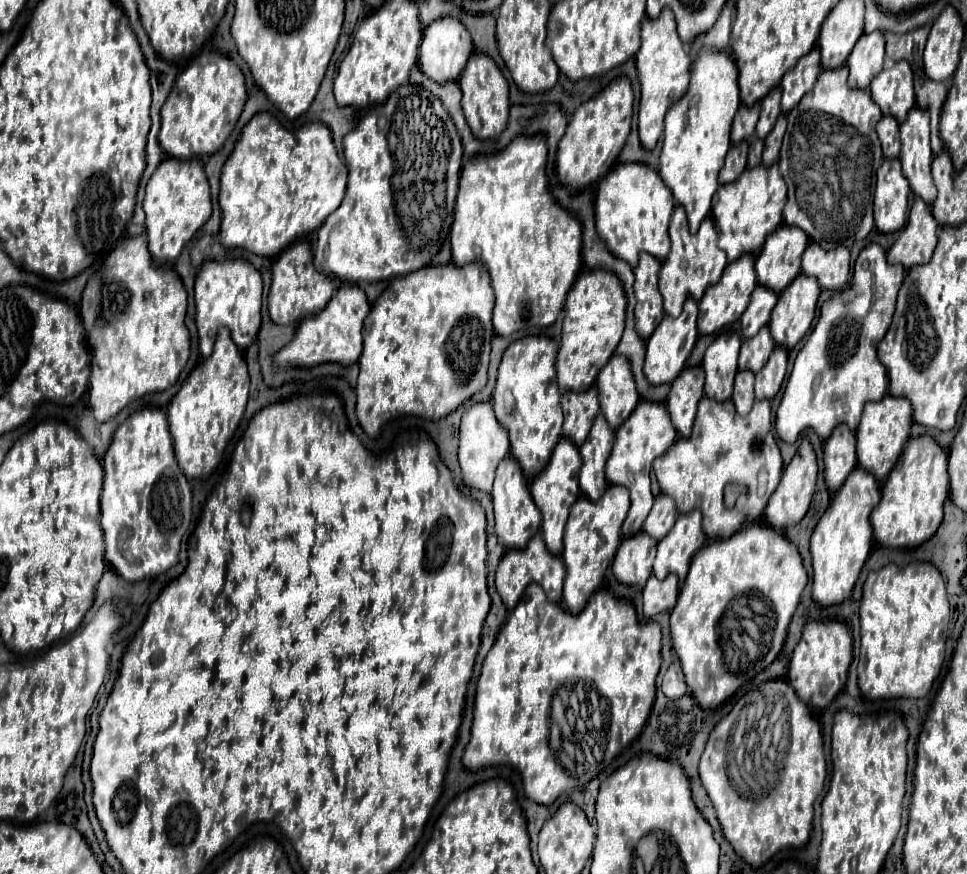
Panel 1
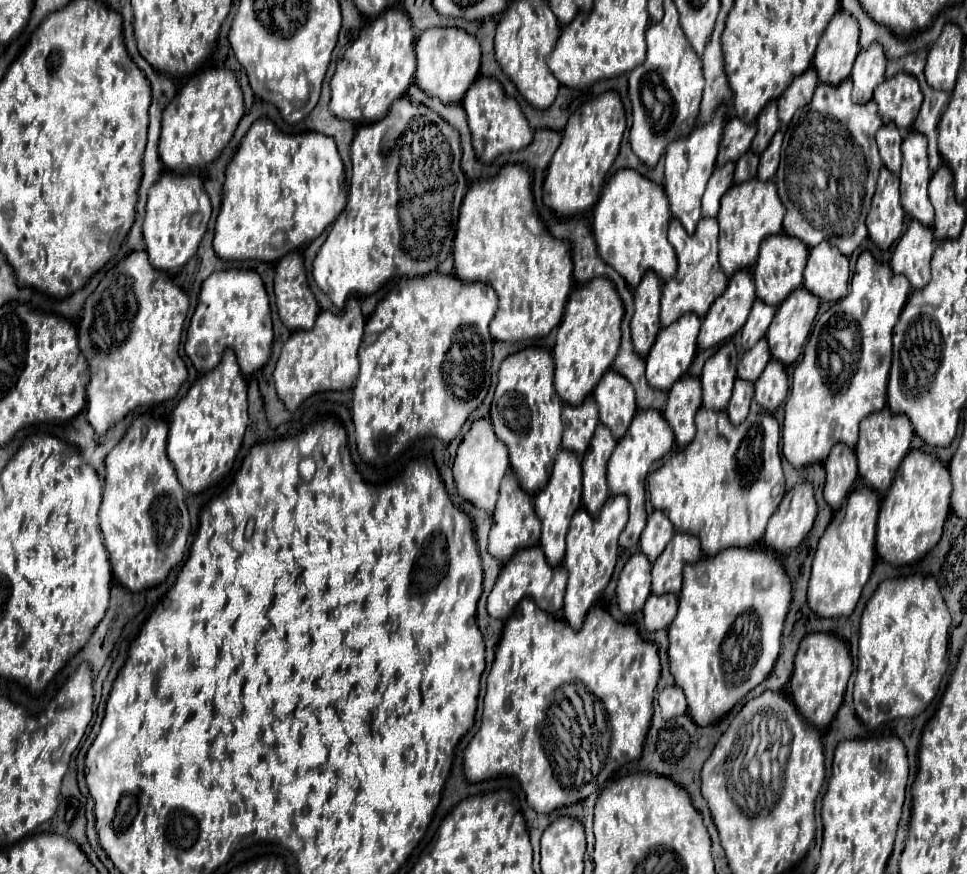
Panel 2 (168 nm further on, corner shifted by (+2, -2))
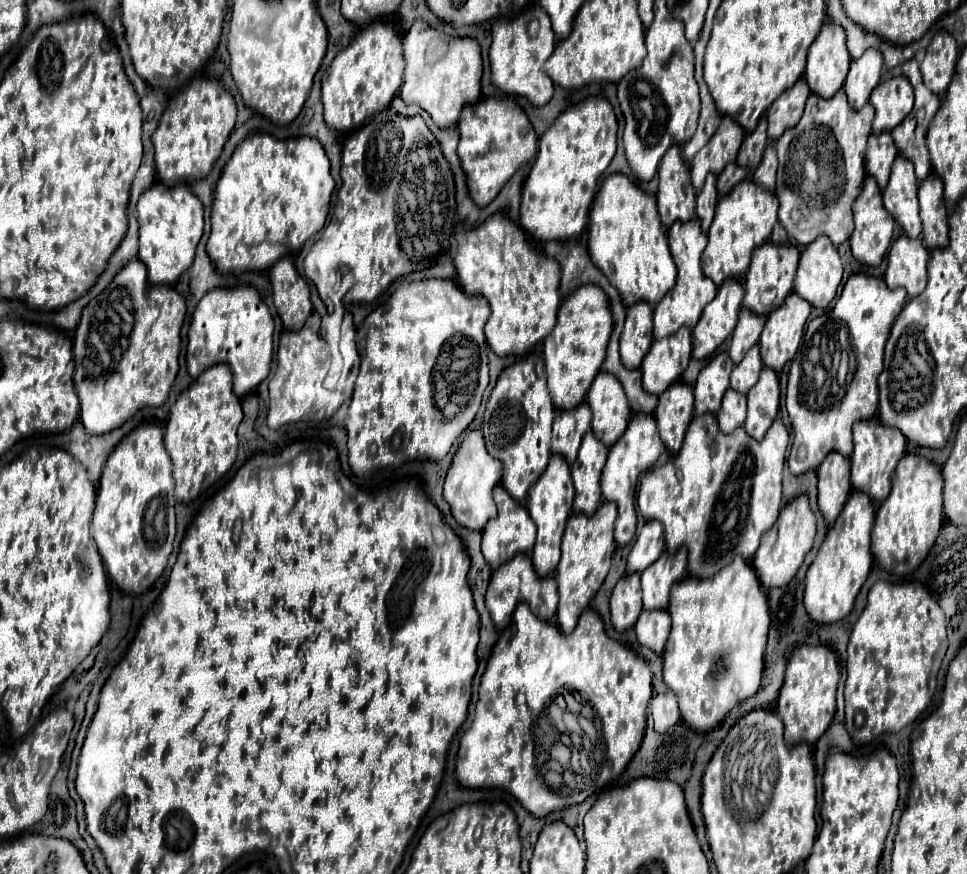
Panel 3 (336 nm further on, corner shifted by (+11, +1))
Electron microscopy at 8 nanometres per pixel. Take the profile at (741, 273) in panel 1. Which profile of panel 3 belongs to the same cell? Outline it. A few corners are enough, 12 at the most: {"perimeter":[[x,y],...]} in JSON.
{"perimeter":[[718,288],[692,328],[692,356],[710,356],[734,330],[744,288]]}

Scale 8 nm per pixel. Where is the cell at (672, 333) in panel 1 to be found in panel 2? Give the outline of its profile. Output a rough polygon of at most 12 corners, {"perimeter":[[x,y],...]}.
{"perimeter":[[687,313],[659,331],[647,381],[669,391],[697,353],[701,319]]}

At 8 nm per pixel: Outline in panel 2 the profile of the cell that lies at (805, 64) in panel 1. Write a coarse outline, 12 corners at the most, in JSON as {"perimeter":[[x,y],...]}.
{"perimeter":[[813,69],[793,79],[777,99],[781,123],[811,101],[819,79]]}

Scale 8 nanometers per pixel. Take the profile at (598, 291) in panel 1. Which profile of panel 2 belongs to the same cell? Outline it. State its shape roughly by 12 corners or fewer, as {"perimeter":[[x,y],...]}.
{"perimeter":[[609,279],[571,293],[553,349],[555,391],[581,405],[621,345]]}

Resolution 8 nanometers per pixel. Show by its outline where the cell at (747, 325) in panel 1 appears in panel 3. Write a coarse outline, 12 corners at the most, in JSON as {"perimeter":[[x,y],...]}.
{"perimeter":[[742,308],[730,340],[738,364],[758,342],[766,318]]}

